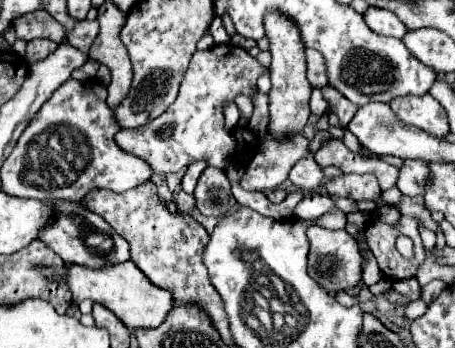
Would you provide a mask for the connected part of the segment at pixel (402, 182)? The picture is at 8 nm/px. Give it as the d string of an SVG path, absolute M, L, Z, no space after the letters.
M404 162L400 168L400 178L398 178L398 188L406 196L422 196L426 192L426 186L430 184L432 174L424 162Z

